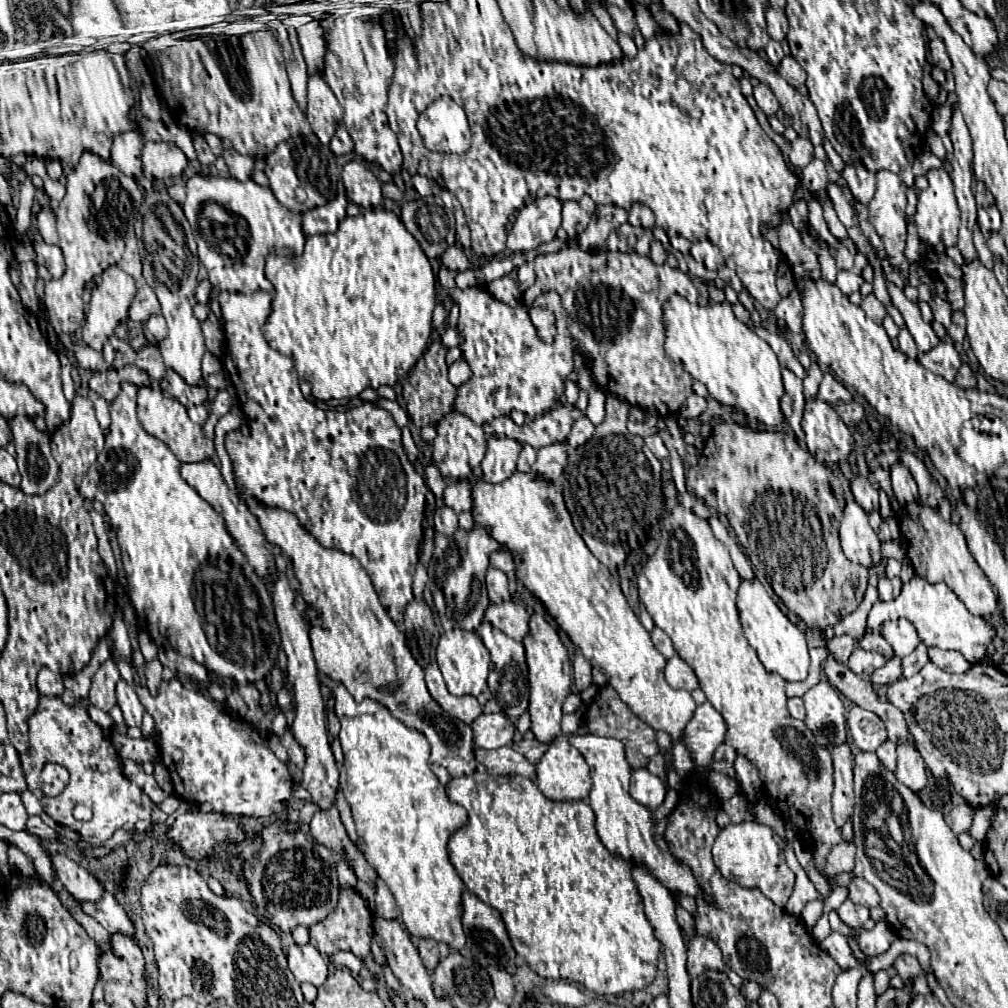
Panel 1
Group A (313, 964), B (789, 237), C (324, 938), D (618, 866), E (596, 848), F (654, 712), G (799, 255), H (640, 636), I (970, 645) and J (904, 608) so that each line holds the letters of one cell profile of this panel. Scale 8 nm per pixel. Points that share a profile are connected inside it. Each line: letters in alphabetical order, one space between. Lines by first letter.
A
B G
C
D E
F H
I J

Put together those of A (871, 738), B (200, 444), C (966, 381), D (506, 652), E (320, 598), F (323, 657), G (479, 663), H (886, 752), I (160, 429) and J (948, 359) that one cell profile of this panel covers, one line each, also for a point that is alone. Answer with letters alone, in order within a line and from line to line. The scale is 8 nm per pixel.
A
B I
C
D
E F
G
H
J

